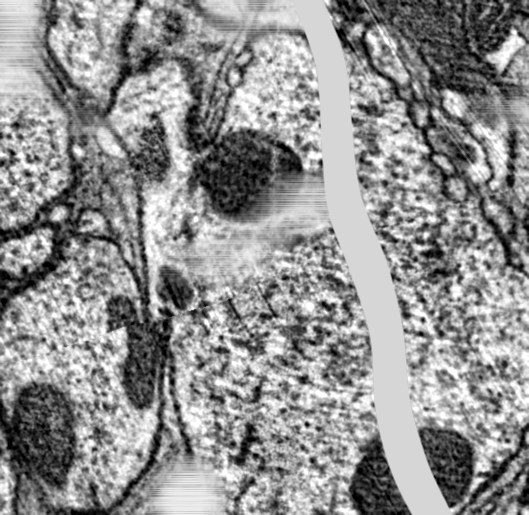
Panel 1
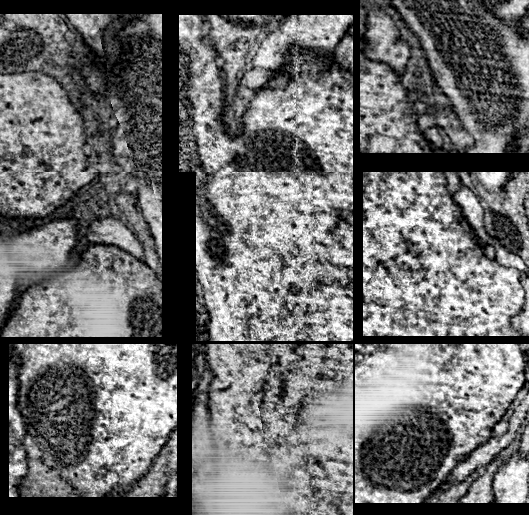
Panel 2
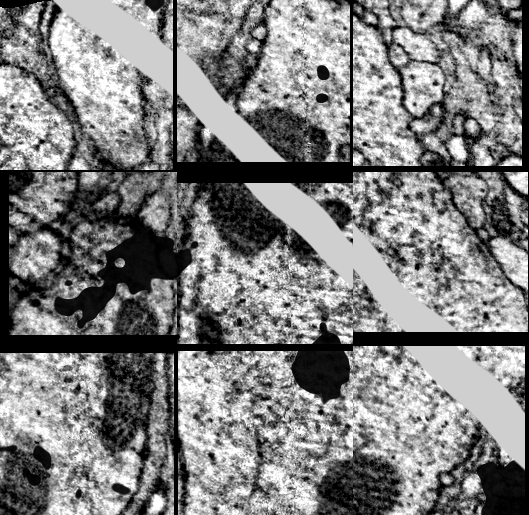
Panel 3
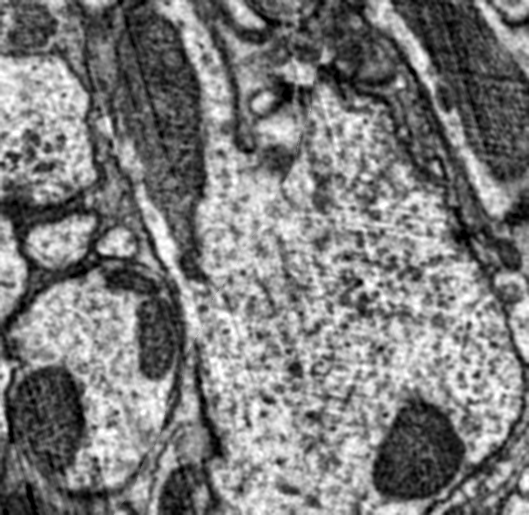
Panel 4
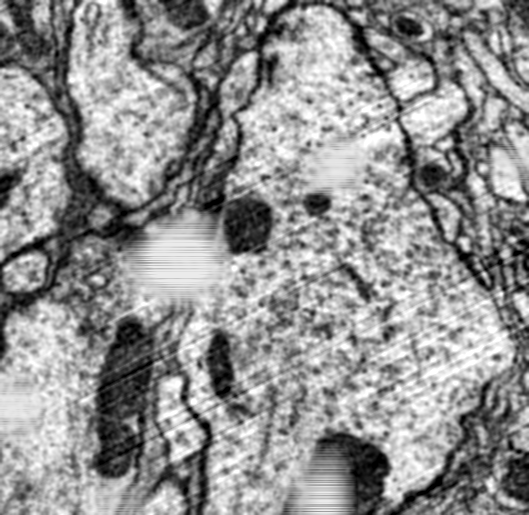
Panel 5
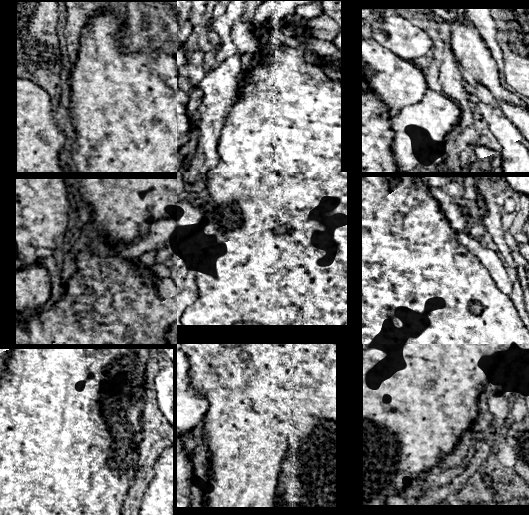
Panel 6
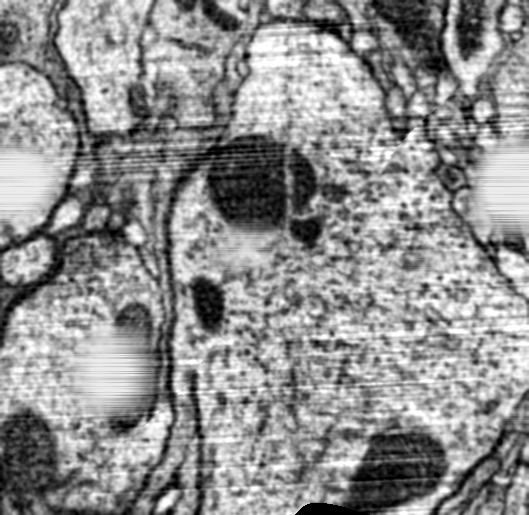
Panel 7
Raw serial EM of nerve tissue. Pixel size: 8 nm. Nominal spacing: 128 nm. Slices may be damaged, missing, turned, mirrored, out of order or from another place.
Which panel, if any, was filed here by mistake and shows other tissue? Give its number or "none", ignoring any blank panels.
none

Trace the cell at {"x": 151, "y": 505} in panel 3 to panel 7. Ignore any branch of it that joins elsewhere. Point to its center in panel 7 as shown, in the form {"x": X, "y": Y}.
{"x": 164, "y": 503}

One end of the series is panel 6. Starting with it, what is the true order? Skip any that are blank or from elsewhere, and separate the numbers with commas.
6, 5, 3, 7, 1, 2, 4

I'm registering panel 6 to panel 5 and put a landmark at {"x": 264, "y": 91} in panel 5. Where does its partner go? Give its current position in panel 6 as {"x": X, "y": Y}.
{"x": 240, "y": 96}

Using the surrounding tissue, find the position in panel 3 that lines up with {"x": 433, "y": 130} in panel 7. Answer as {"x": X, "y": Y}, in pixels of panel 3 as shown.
{"x": 422, "y": 126}

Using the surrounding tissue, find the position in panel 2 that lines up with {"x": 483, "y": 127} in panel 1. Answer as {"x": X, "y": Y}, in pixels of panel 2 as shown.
{"x": 474, "y": 96}

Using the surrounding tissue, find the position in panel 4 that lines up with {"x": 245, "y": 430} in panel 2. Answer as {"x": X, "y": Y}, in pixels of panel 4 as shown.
{"x": 228, "y": 406}

